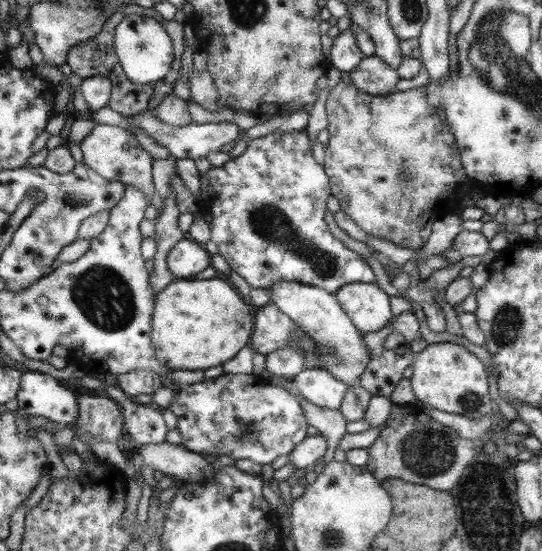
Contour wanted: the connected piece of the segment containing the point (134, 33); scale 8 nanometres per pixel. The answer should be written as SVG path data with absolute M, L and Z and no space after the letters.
M125 16L115 28L113 46L123 74L133 84L151 84L167 76L175 56L169 35L153 16Z

